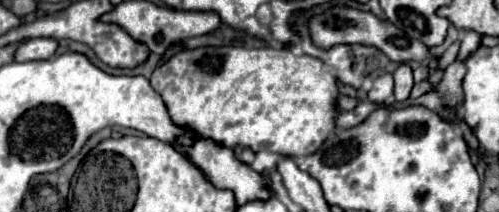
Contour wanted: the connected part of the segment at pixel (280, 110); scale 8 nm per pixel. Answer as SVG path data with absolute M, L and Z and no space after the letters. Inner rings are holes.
M199 47L177 53L171 61L153 71L153 89L163 97L171 119L177 125L191 127L203 137L211 137L227 147L249 147L253 151L273 151L285 157L305 157L315 153L335 131L341 109L337 107L335 77L325 71L323 63L309 55L293 55L287 47Z

